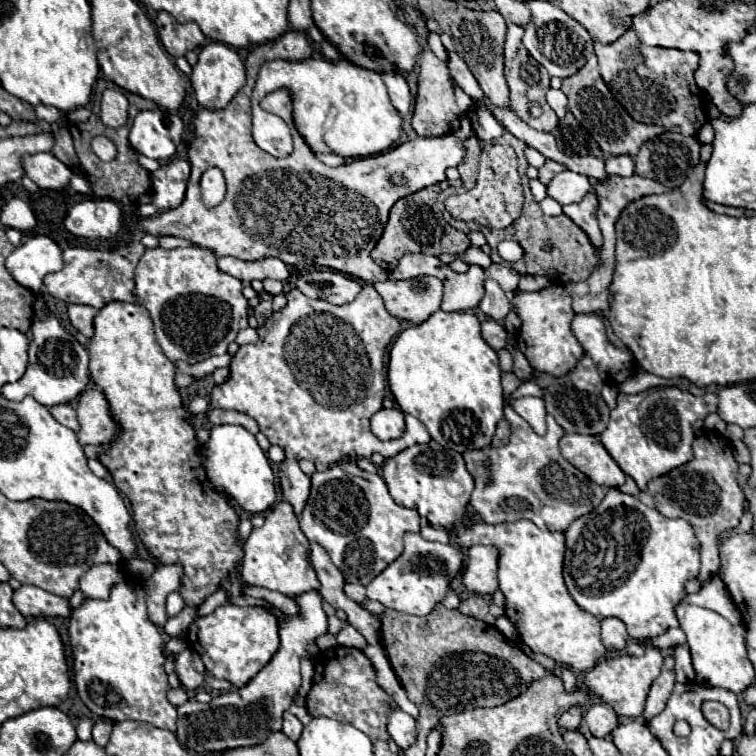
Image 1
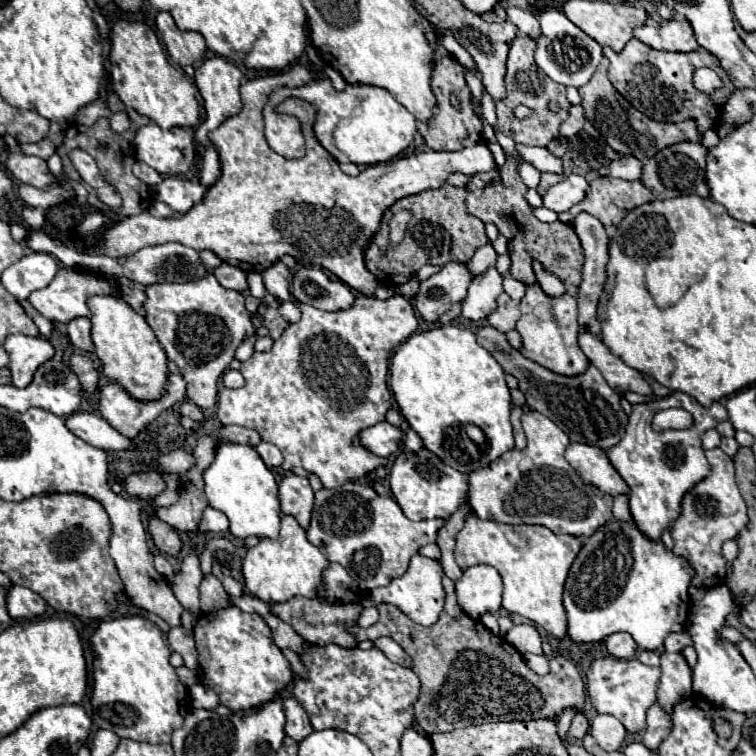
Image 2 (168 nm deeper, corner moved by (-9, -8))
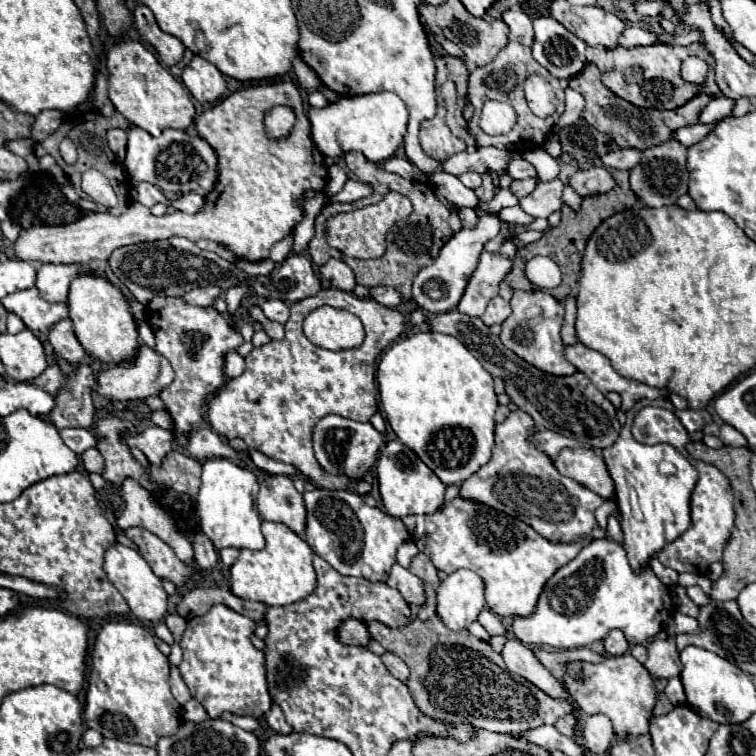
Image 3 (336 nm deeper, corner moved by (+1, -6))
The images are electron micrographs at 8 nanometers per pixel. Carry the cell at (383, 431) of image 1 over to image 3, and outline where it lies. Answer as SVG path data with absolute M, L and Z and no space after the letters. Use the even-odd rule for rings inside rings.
M330 414L316 424L312 442L316 458L324 470L328 470L330 474L344 472L350 480L360 480L376 462L384 444L384 436L370 422L356 422Z

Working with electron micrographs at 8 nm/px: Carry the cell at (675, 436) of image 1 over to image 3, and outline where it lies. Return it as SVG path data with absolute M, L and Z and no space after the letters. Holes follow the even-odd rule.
M666 398L644 400L626 412L626 424L622 426L620 438L610 448L602 450L606 468L616 484L616 504L618 504L618 512L620 512L622 532L624 532L622 546L624 546L634 570L640 570L644 564L648 564L652 554L658 554L668 542L676 540L690 526L690 494L698 480L696 468L672 444L648 446L648 444L640 444L634 440L630 426L632 426L632 418L636 416L636 410L642 406L660 406L660 408L674 410L674 414L682 420L682 424L688 432L698 432L706 424L712 422L712 416L708 410L702 410L702 414L692 408L678 410ZM660 462L674 464L676 474L672 474L672 476L660 474L660 470L658 470Z

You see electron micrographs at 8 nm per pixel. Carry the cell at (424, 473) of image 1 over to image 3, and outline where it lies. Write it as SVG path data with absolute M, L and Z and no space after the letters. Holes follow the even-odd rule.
M400 440L388 442L376 464L376 478L380 486L380 496L384 508L394 518L404 518L410 514L434 514L444 502L446 486L436 478L436 474Z

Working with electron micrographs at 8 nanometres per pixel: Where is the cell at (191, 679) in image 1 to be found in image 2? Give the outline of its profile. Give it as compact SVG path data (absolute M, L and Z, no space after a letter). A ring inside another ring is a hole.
M194 684L190 688L190 700L194 708L204 708L204 710L214 710L218 706L218 696L216 692L210 692L208 688L202 688L200 684Z

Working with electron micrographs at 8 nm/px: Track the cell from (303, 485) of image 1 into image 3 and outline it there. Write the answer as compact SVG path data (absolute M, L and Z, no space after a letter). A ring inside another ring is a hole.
M268 476L260 484L260 496L256 500L256 506L264 520L282 522L298 536L304 534L306 508L302 494L294 488L290 476Z

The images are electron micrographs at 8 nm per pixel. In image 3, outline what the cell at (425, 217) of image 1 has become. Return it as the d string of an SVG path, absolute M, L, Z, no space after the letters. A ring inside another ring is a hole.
M348 152L344 156L344 160L346 160L348 170L352 170L356 174L356 178L360 178L362 182L370 182L376 188L376 192L372 196L356 200L352 204L330 204L330 206L326 206L315 218L315 235L308 244L308 252L312 254L312 260L318 267L331 257L340 258L354 270L358 284L368 286L368 288L372 288L372 286L392 286L392 288L400 290L404 300L408 300L410 298L410 288L412 288L412 282L414 282L414 276L418 274L418 270L428 266L438 256L438 252L448 242L448 238L452 238L452 234L462 230L462 222L458 218L458 208L452 206L452 202L442 200L438 190L432 188L432 182L414 182L414 180L406 180L406 178L402 178L398 174L384 172L378 164L368 162L360 152ZM392 190L408 196L412 200L412 204L414 204L414 212L406 220L398 222L390 230L390 234L388 234L388 250L386 250L386 254L382 258L378 258L378 260L352 260L352 258L342 256L340 251L329 246L325 237L326 216L336 216L336 214L352 212L352 210L360 210L364 206L376 204L376 202L380 202L380 198L384 194L388 194Z

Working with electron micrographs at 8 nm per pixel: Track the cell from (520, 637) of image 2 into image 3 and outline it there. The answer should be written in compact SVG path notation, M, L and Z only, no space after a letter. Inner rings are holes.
M602 538L584 546L574 560L546 582L536 612L526 618L514 618L512 632L526 646L548 644L568 650L604 640L610 630L618 628L628 638L628 644L646 644L664 628L674 610L672 594L654 570L642 566L640 572L634 572L622 544Z

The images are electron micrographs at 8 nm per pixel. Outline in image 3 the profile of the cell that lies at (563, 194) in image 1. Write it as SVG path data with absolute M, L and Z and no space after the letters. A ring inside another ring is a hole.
M560 178L550 182L538 182L536 190L520 200L520 206L534 218L548 218L562 208L562 192L564 182Z

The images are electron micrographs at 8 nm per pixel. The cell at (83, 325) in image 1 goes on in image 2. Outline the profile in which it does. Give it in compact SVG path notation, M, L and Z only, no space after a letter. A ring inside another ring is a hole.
M74 318L68 322L68 338L70 342L84 350L84 352L92 352L94 344L90 338L90 320L88 318Z

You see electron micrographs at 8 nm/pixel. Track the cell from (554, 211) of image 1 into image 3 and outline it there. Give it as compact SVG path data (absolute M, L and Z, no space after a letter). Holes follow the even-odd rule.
M520 206L514 208L502 208L498 212L500 220L504 220L506 224L520 224L520 226L528 226L534 222L534 218L530 214L524 214L524 210L520 210Z

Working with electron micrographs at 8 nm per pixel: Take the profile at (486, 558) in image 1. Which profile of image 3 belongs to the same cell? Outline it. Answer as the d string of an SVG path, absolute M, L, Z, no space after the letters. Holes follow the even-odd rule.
M460 568L438 588L438 614L452 630L468 628L484 604L484 582L474 570Z

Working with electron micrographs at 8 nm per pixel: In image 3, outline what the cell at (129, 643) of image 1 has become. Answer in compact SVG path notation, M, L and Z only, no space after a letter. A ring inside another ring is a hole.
M108 622L96 636L94 652L92 652L92 672L90 672L90 686L86 692L86 708L84 720L86 724L100 732L104 738L118 738L122 742L142 744L142 746L156 746L160 736L170 736L178 730L180 724L180 704L174 700L168 684L168 658L156 648L154 636L132 622Z

